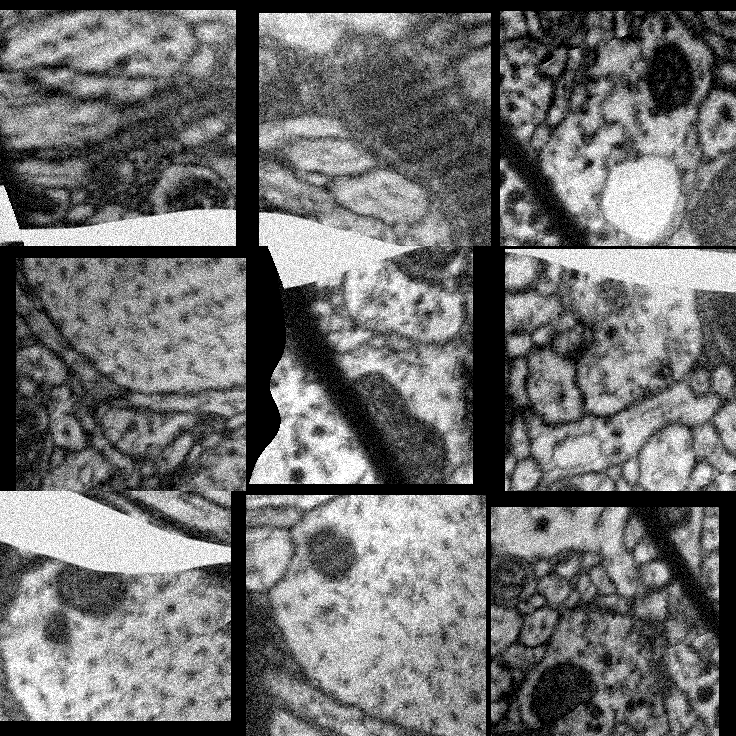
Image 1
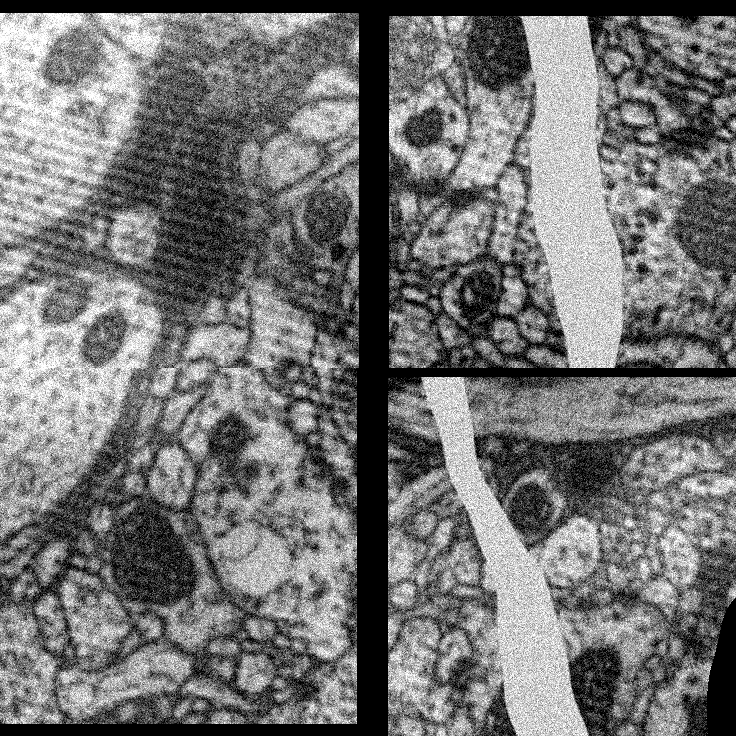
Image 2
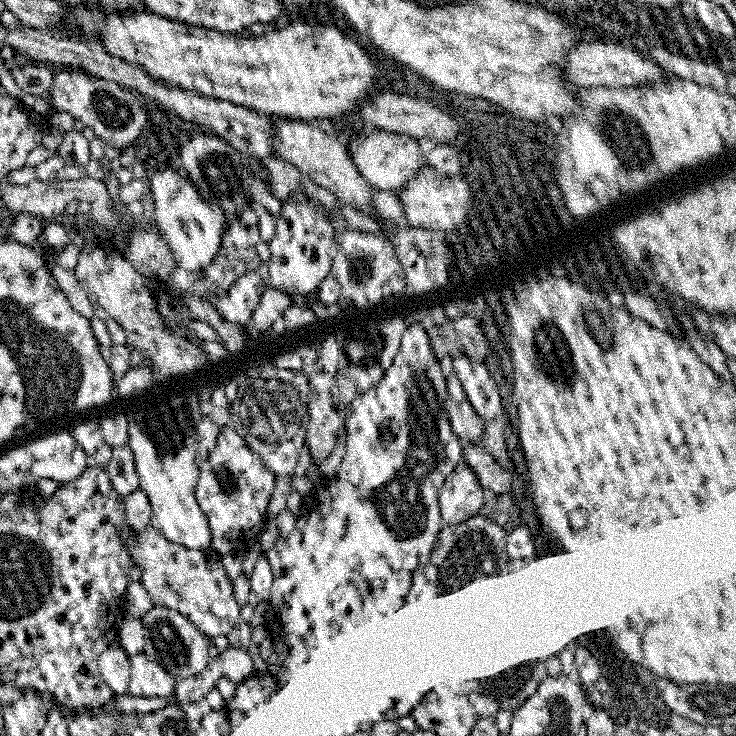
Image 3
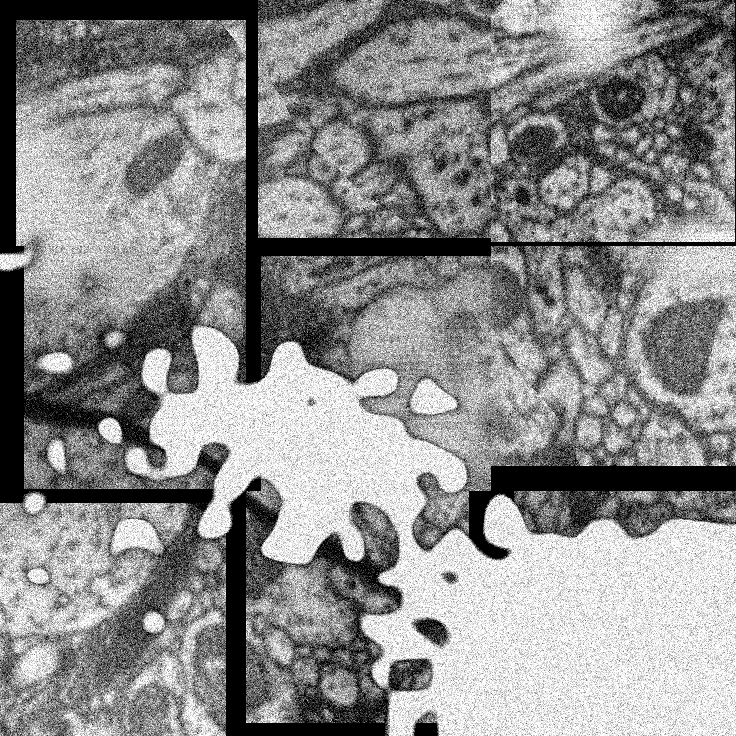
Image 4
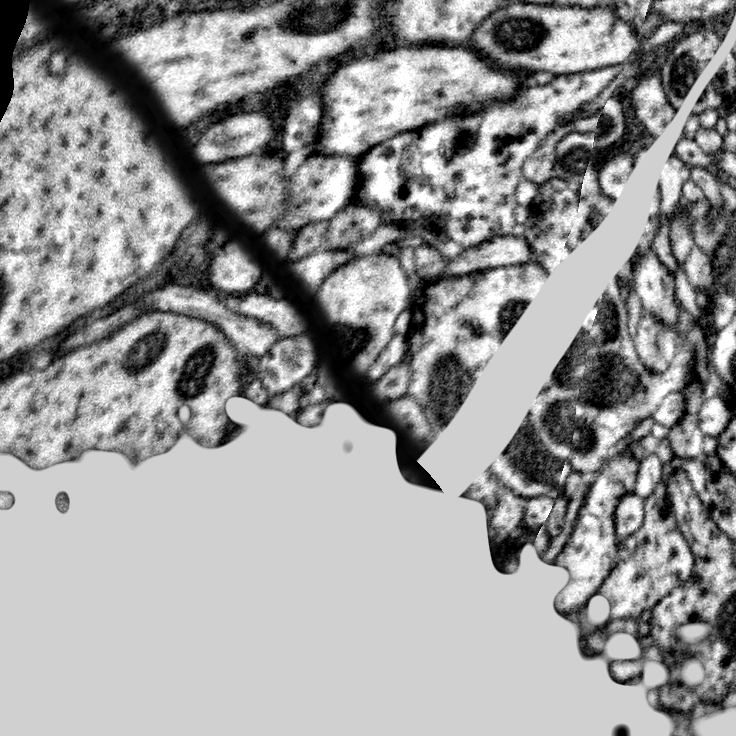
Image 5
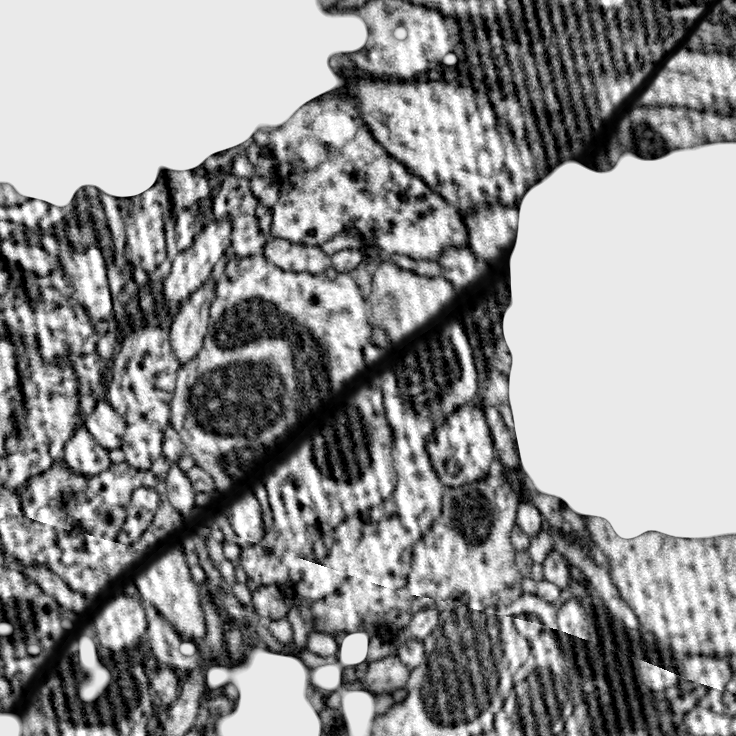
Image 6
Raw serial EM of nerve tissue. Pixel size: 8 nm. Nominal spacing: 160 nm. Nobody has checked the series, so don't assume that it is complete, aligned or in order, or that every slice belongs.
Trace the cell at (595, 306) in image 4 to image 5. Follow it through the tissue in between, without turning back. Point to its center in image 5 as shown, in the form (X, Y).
(655, 284)

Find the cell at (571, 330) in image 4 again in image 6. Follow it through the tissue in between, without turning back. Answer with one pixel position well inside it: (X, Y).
(188, 326)

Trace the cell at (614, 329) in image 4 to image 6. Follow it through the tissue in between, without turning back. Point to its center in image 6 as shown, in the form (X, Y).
(276, 342)

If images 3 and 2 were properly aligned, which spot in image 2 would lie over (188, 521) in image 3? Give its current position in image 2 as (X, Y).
(465, 168)

